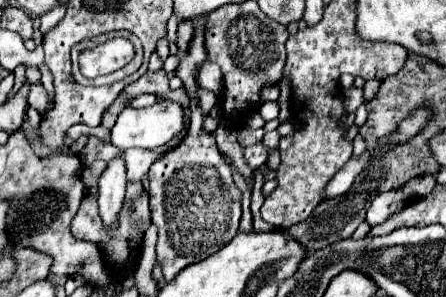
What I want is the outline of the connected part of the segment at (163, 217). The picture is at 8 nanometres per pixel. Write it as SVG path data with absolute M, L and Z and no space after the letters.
M200 17L196 21L196 33L190 45L190 51L186 57L180 59L178 77L184 81L184 87L192 99L190 103L190 127L186 139L166 153L162 159L152 163L150 167L150 211L152 211L152 223L158 227L158 243L156 243L156 255L158 263L162 265L164 279L172 281L178 271L184 267L202 261L210 257L212 253L220 251L224 245L228 245L240 223L240 205L242 205L242 191L236 187L234 177L226 177L232 173L232 167L226 163L222 153L216 147L214 135L208 135L202 131L204 115L198 107L196 97L196 65L204 61L204 21L206 17Z

